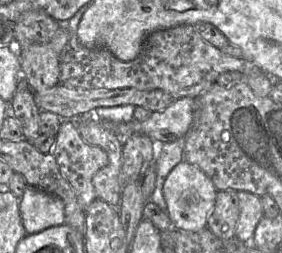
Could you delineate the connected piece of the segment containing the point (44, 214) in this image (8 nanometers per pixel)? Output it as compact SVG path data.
M27 186L19 204L22 224L27 234L65 223L63 201L46 191Z

